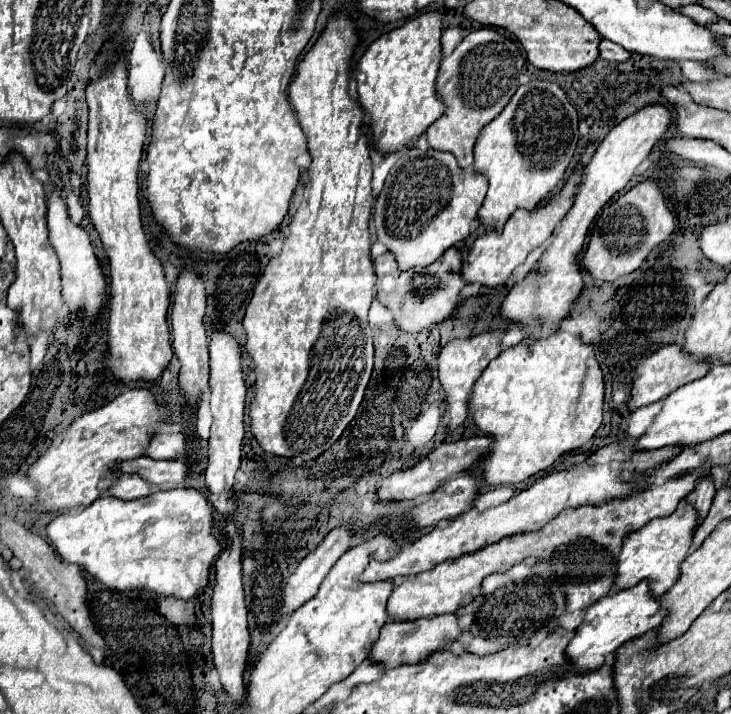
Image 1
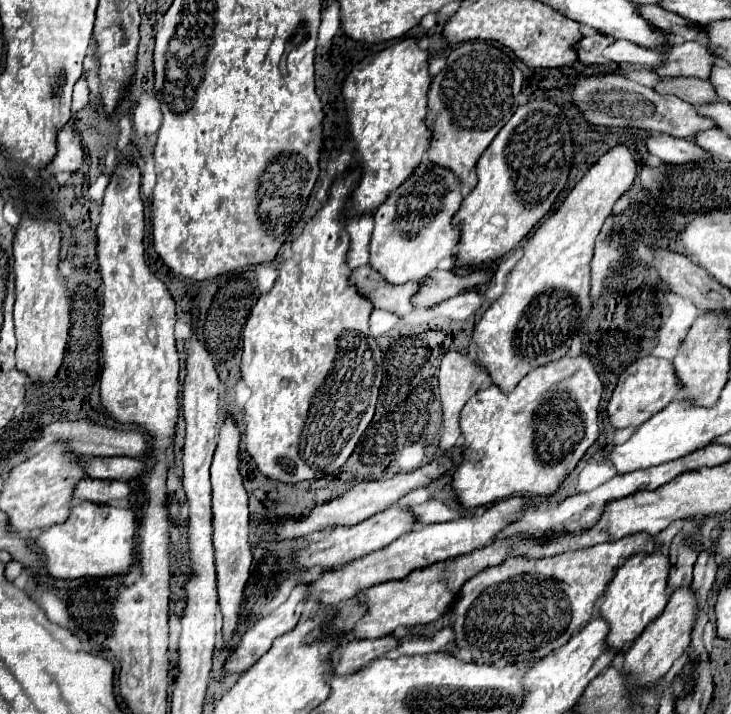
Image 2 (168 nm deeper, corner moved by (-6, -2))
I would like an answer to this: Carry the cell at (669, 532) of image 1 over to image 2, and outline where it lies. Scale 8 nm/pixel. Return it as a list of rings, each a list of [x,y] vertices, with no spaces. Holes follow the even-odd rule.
[[[658,548],[654,554],[636,554],[634,558],[628,558],[624,566],[616,570],[616,576],[606,590],[606,602],[600,608],[600,618],[604,618],[610,626],[610,632],[606,636],[608,650],[622,654],[644,632],[644,628],[662,614],[662,610],[666,608],[668,568],[668,556],[662,548]]]

